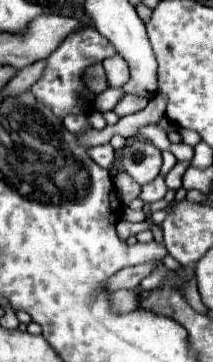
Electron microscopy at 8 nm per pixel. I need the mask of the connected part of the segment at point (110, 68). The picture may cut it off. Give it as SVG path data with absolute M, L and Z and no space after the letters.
M120 55L104 59L102 65L106 71L108 87L122 87L122 83L126 83L126 79L130 79L130 71L126 67L126 61Z

